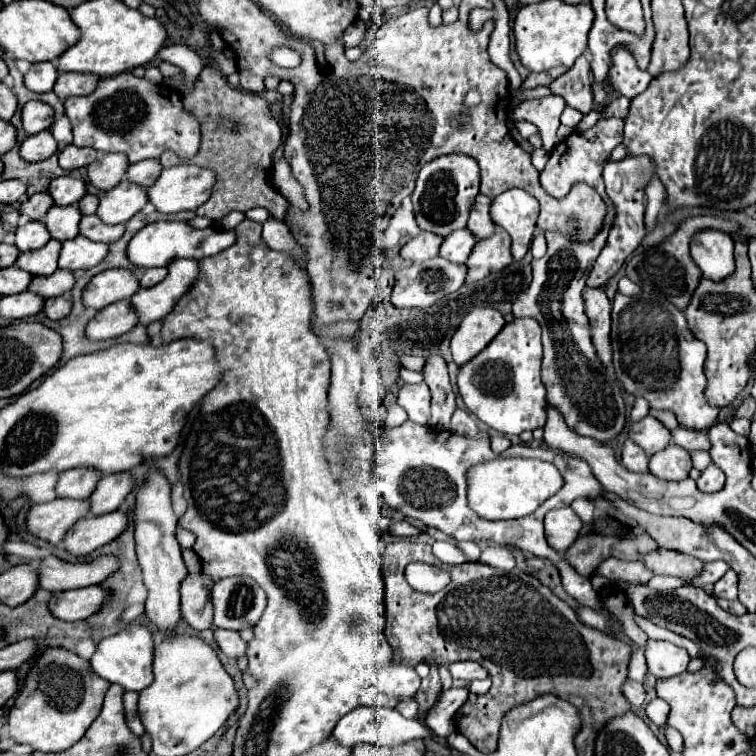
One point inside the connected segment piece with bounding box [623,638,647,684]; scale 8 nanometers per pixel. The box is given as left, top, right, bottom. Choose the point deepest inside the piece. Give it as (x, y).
(637, 669)

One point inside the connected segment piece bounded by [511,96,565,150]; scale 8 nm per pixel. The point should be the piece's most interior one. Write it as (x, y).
(544, 114)

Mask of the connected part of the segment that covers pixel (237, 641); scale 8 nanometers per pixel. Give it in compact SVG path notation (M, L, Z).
M215 630L215 642L217 646L231 658L239 658L245 654L247 644L241 640L239 632L229 632L229 630Z

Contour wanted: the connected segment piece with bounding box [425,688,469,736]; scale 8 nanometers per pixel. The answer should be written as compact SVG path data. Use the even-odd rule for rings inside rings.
M449 688L447 692L441 692L437 704L427 712L427 726L441 736L443 732L451 730L455 712L465 704L469 696L469 688Z

